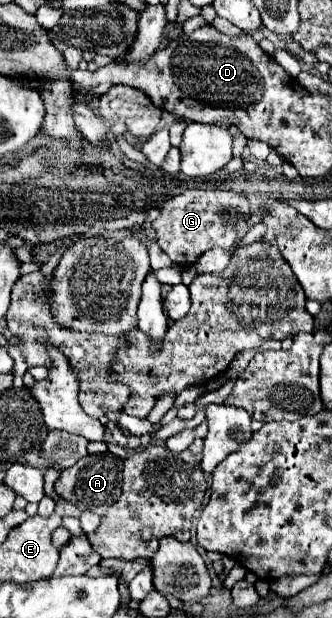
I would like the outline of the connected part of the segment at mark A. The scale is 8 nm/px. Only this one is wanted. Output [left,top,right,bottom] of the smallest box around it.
[55,453,123,515]

